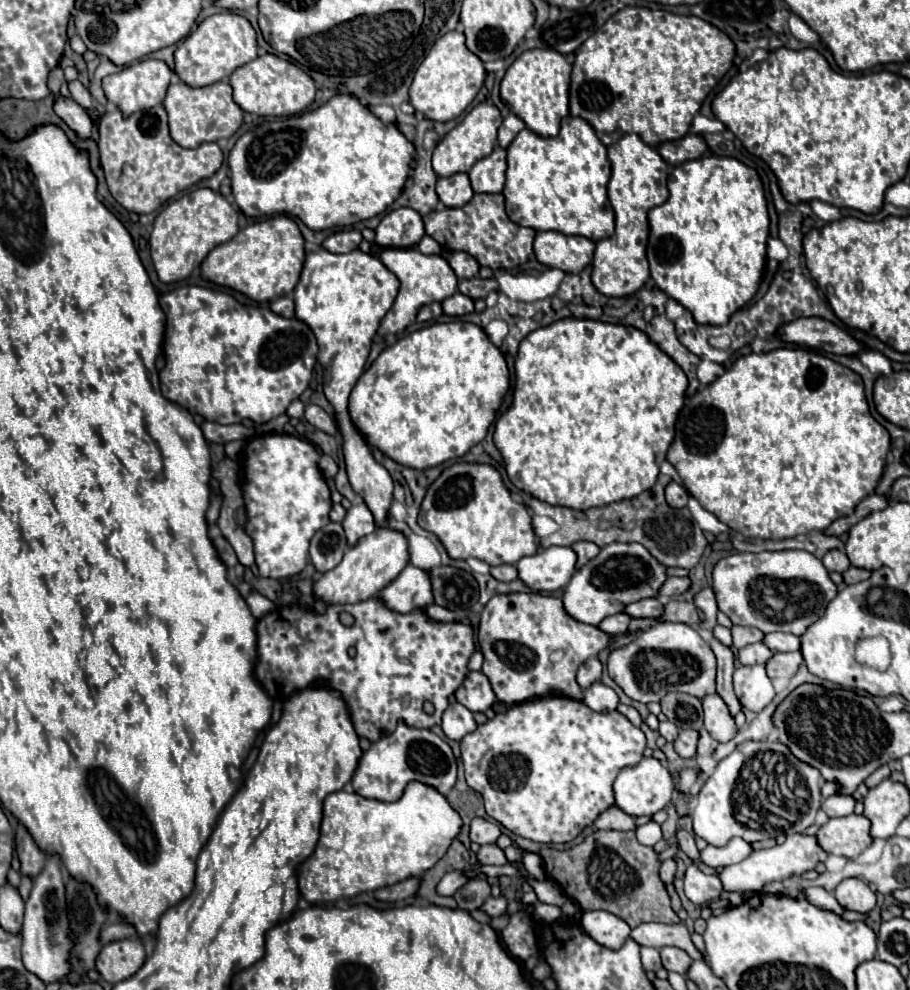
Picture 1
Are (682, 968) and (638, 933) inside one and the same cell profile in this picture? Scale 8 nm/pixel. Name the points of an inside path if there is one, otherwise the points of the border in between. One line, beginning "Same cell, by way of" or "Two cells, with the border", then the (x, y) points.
Two cells, with the border (659, 950), (662, 947), (674, 946), (683, 949), (686, 953), (688, 953), (688, 955), (693, 960)

